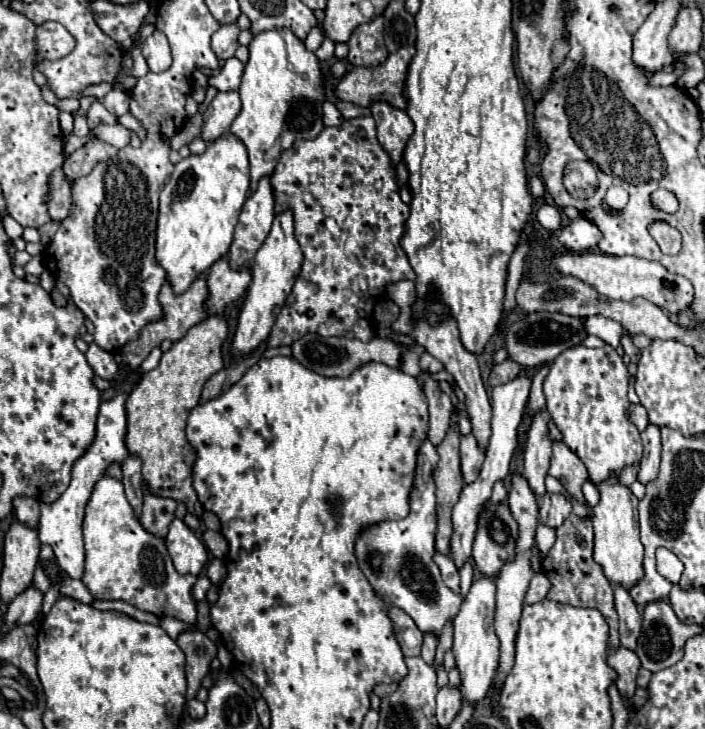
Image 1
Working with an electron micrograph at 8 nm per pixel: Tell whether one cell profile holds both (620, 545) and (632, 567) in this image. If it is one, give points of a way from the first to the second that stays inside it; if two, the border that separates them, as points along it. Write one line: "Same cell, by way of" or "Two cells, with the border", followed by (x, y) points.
Same cell, by way of (627, 556)

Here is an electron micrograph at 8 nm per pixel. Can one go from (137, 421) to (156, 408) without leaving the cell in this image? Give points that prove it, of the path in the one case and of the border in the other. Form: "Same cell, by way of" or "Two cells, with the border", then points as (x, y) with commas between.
Same cell, by way of (149, 421)

